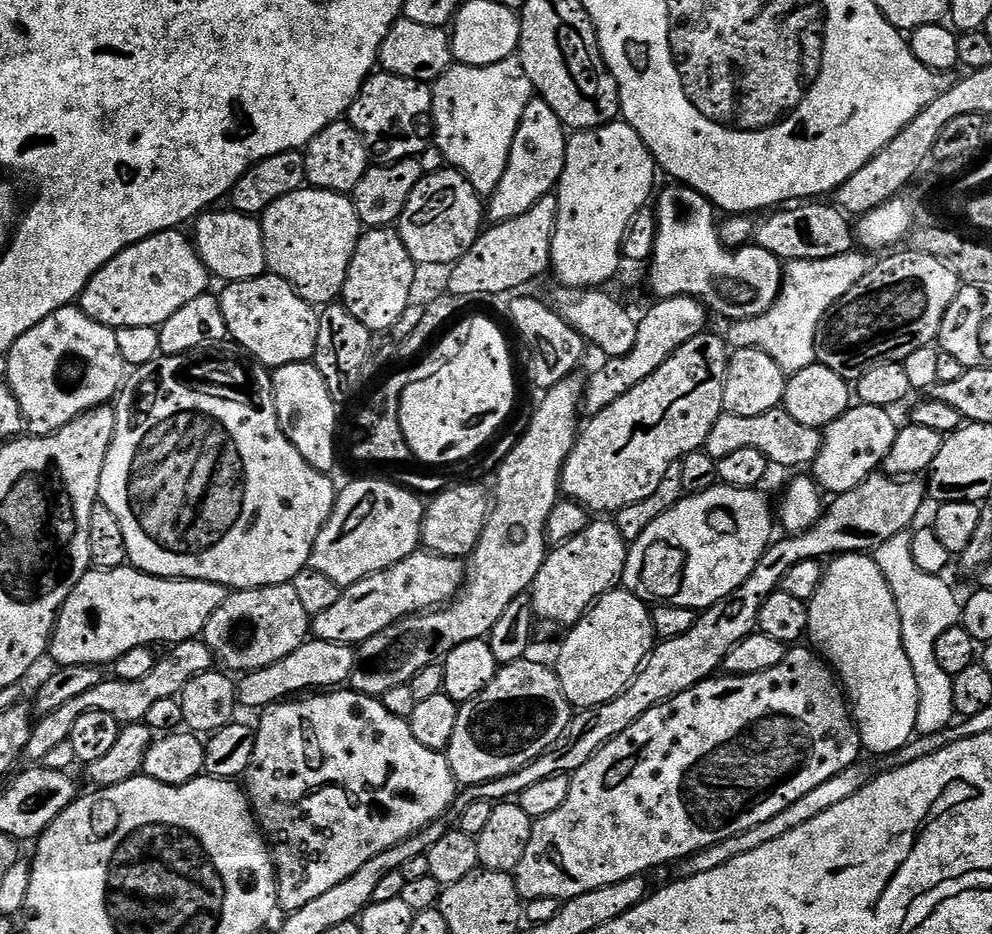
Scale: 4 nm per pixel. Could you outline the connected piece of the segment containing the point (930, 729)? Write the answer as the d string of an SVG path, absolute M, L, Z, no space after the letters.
M908 532L882 542L880 547L875 549L874 559L896 599L906 658L910 658L910 666L918 678L920 705L916 732L919 735L934 734L935 731L949 727L958 716L954 706L952 677L946 674L946 670L942 670L942 666L938 666L936 647L938 638L942 638L946 630L961 623L961 601L959 599L956 601L956 596L944 576L926 574L926 570L921 570L914 563L912 538Z

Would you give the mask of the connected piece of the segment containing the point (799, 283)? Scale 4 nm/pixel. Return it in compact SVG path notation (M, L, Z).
M853 250L834 258L787 261L784 286L776 304L761 316L749 320L733 320L727 326L726 339L733 349L757 348L782 366L785 374L801 372L817 363L816 334L829 312L844 299L874 263L867 251Z

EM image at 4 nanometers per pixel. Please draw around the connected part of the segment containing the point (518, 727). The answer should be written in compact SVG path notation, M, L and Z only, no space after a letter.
M525 658L503 665L492 679L492 685L481 696L475 696L460 705L458 726L446 750L448 765L457 785L475 786L506 778L508 774L514 774L528 764L533 764L539 756L551 752L567 737L574 719L572 703L562 690L562 682L556 676L555 667L548 665L547 668L532 659Z

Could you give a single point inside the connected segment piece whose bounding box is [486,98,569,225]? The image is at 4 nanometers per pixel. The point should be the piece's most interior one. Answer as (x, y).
(537, 159)

